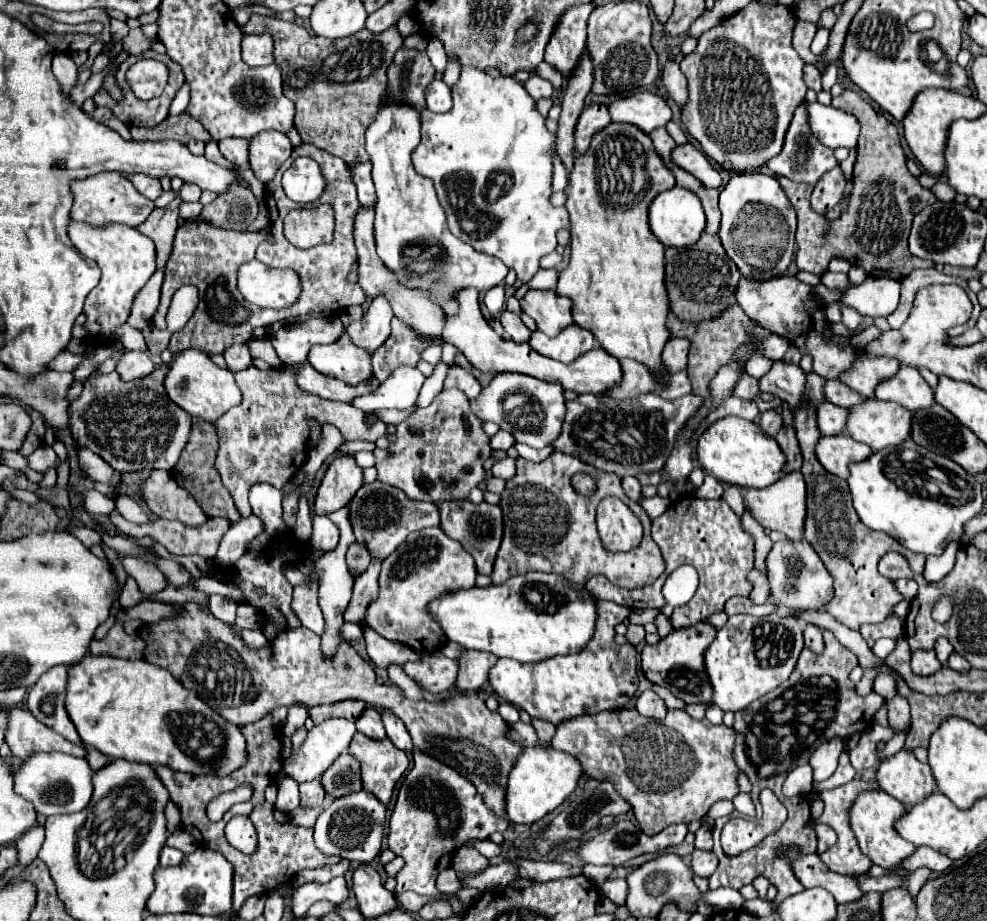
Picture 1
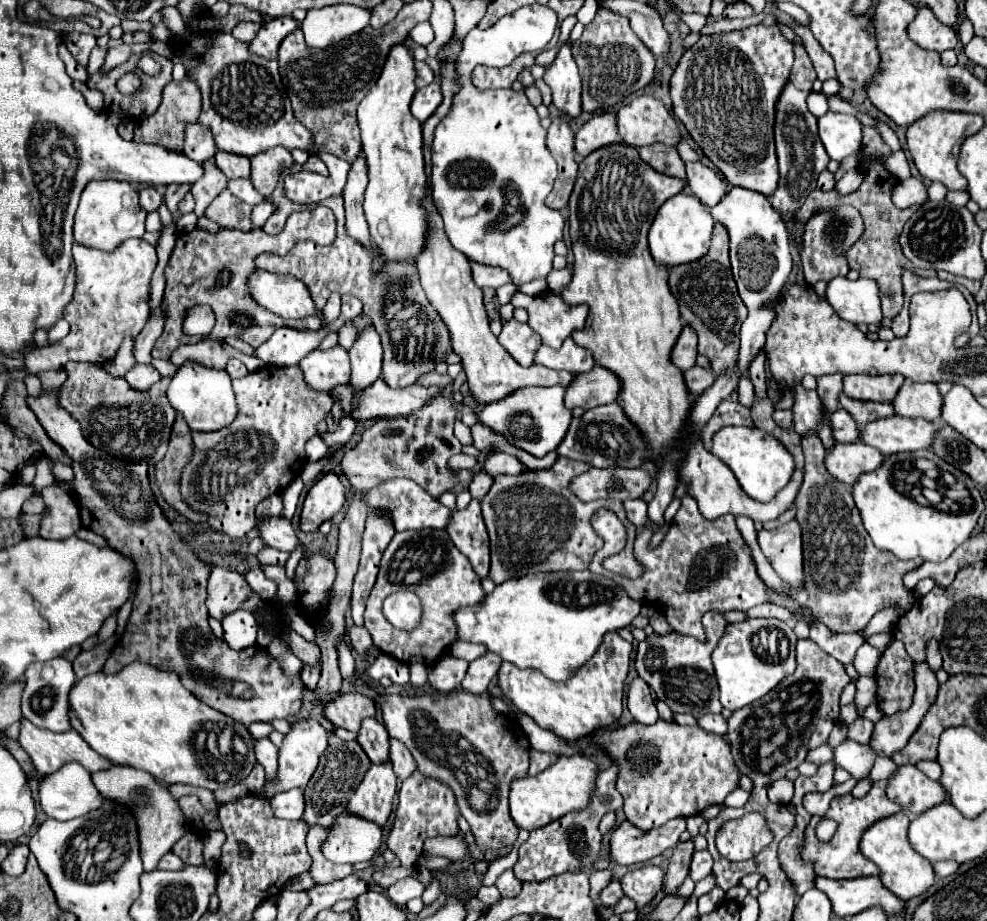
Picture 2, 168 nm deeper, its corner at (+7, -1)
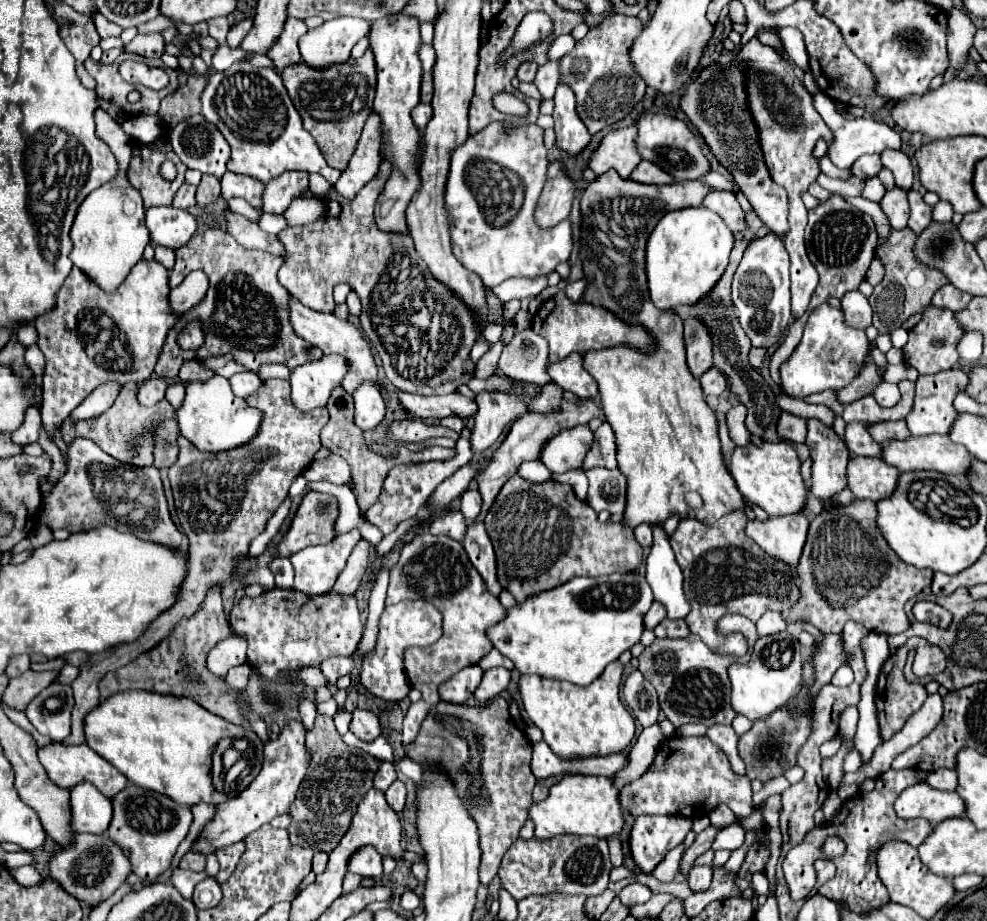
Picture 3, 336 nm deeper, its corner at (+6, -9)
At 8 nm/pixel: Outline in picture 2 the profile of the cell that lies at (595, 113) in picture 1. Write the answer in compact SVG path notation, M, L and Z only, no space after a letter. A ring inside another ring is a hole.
M595 114L589 122L581 126L581 130L575 136L575 150L581 156L589 156L589 152L595 152L597 148L609 146L609 144L625 144L617 132L617 116L615 114Z

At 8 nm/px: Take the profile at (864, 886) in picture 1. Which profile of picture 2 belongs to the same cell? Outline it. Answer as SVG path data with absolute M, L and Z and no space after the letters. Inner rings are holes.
M899 812L891 818L885 818L885 820L879 820L877 824L873 824L863 834L863 840L861 840L861 852L865 854L865 858L873 860L879 866L883 886L889 888L901 900L911 900L911 898L921 896L937 880L931 862L925 860L921 854L917 854L913 850L913 846L909 844L907 828L909 828L909 818L905 812Z

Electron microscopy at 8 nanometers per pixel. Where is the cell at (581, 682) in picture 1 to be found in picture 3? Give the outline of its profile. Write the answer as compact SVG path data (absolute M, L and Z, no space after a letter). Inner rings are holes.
M616 660L588 686L578 688L542 676L520 676L518 690L528 718L542 730L546 744L564 758L574 756L606 756L622 752L634 738L634 720L620 702L620 682L624 664Z

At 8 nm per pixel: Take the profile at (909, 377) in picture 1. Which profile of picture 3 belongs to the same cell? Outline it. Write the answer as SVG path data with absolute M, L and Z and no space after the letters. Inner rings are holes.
M960 368L944 370L928 378L918 378L916 380L916 396L914 396L914 406L910 414L906 416L906 424L912 436L922 436L922 434L948 434L950 424L956 420L958 412L952 406L954 396L964 388L968 376Z

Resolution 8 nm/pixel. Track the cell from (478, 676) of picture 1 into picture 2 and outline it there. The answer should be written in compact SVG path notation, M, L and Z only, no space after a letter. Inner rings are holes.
M487 652L483 654L481 658L473 660L469 664L469 670L467 670L467 676L463 680L463 688L471 694L483 694L489 686L489 682L497 676L499 668L501 668L501 656L493 654L493 652Z

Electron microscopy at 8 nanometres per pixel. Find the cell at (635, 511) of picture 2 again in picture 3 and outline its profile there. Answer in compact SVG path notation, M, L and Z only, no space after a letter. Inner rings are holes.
M638 524L638 528L634 528L634 536L642 548L648 548L652 544L652 530L648 524Z

